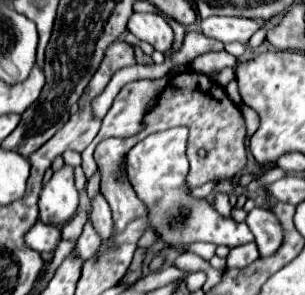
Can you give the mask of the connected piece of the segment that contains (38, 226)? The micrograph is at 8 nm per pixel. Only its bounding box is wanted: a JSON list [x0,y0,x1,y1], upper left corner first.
[24,220,60,252]

